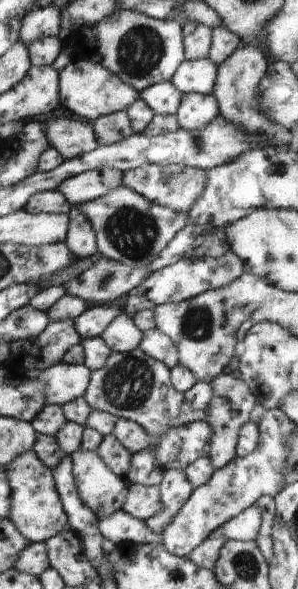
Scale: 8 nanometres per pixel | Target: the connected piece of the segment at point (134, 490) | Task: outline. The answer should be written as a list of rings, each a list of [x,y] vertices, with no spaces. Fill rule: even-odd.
[[[131,484],[129,485],[122,510],[146,522],[162,510],[162,503],[159,497],[160,491],[158,486],[145,487],[139,484]]]

